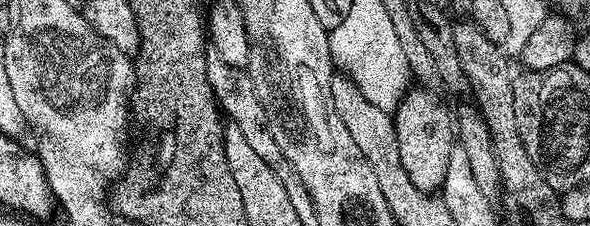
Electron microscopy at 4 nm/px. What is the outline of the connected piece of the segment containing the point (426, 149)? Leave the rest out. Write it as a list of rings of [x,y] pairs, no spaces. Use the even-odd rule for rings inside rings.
[[[431,88],[408,89],[393,113],[397,148],[401,152],[401,164],[409,172],[409,180],[417,188],[435,192],[445,180],[445,168],[449,168],[449,152],[457,138],[453,114]]]

